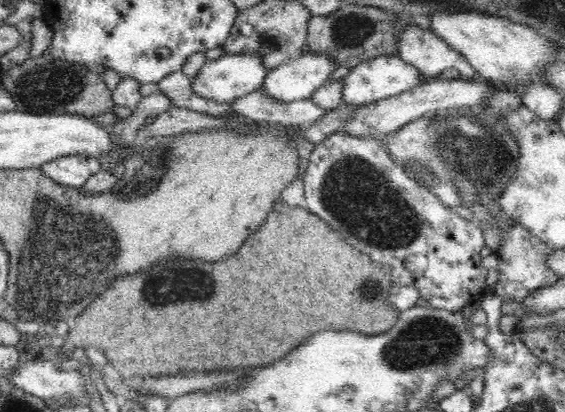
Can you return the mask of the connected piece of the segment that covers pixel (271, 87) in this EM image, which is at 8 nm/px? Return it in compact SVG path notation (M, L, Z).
M305 51L301 56L271 69L261 90L267 99L275 99L277 103L310 99L317 89L329 82L335 70L337 67L332 58Z

